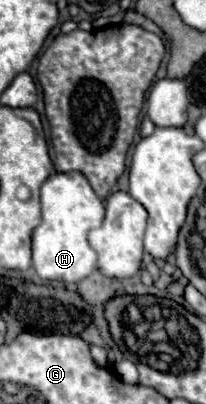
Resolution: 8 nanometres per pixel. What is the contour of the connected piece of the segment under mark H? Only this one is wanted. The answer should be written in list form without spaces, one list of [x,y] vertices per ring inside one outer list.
[[[55,172],[41,186],[43,220],[33,232],[33,268],[45,280],[79,282],[95,270],[97,254],[87,242],[87,232],[103,224],[105,204],[81,172]]]

